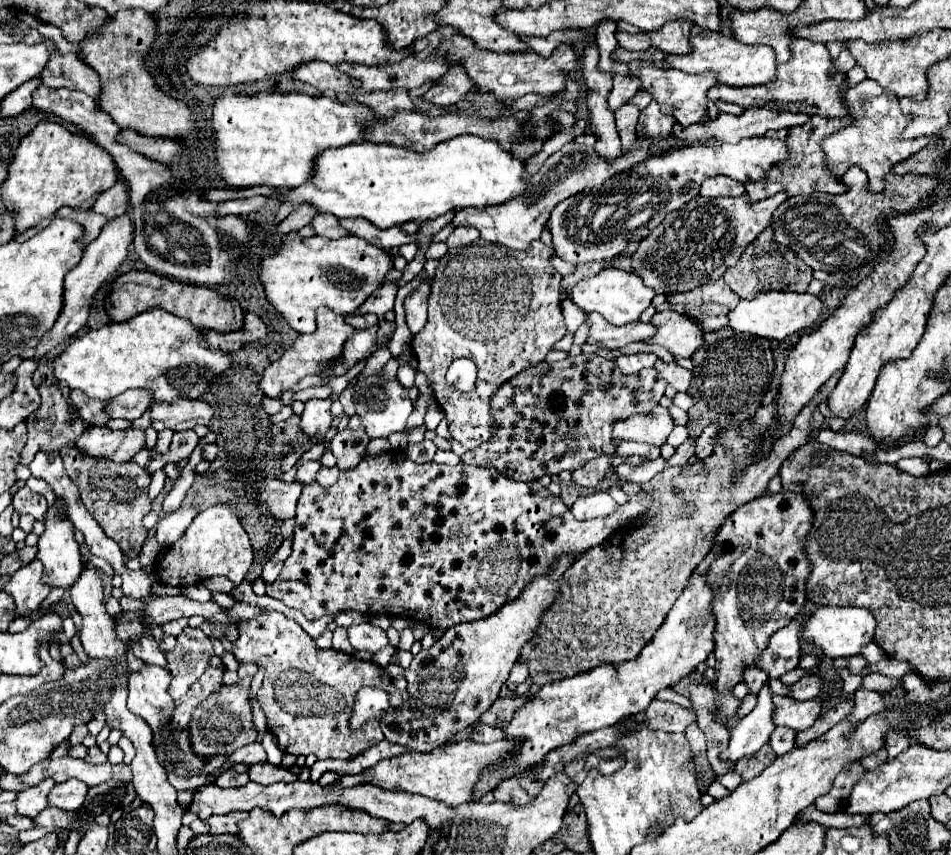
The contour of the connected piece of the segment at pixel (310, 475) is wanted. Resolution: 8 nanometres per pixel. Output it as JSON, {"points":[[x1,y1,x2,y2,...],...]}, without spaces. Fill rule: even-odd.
{"points":[[304,461,304,463,298,467,298,471,296,471,296,479,298,479,302,485,308,485,308,483,314,481,314,477,316,477,316,473,318,473,320,467,322,467,320,461]]}

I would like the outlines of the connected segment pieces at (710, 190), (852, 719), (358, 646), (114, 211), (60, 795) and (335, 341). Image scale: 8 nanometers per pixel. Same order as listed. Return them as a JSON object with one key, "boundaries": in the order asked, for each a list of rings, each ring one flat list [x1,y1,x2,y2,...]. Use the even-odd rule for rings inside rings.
{"boundaries":[[[712,177,712,179,706,179,700,187,700,195,702,197,740,197,744,195,744,185,742,183,736,183,734,179,728,179,728,177]],[[856,689,856,693,854,693,854,709,846,719,848,719,848,723,852,727,858,727,870,715,876,715,876,713,884,711,884,707,886,707,886,695,882,695,878,691]],[[370,623,348,627,348,641,356,651,368,651,368,653,376,653,388,645,386,633]],[[118,181,112,189,104,191,104,193,96,199,92,211,94,211,94,213,100,213,100,215,104,215,108,221,112,221,112,219,116,219,118,215,124,215,124,213,126,213,126,199,128,199,126,187,124,187,122,181]],[[70,779,70,781,58,783,48,793,48,805,72,813,72,811,76,811,84,803,86,793,88,793,88,785,86,783,82,783,78,779]],[[320,307,316,311,316,331,310,335,300,335,290,349,284,351,284,355,278,361,272,361,264,373,262,379,258,383,260,391,264,391,266,397,280,397,282,391,288,391,292,385,296,385,302,377,306,375,320,375,324,373,332,361,342,353,342,345,348,339,348,335,352,335,354,329,344,321,342,315,336,315,334,311],[324,363,328,363,328,367,324,367]]]}

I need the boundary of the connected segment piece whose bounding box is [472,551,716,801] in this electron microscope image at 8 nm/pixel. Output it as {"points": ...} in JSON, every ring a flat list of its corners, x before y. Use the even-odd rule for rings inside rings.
{"points":[[710,551,704,561,692,571,686,589,676,599,662,627,656,631,652,643,648,643,648,647,644,647,644,653,640,653,634,661,620,663,620,667,600,665,584,675,552,681,540,687,540,691,530,701,526,701,522,709,514,713,512,721,502,727,506,737,522,739,520,747,502,765,492,767,490,771,482,771,480,781,472,791,472,801,480,801,488,791,492,791,500,783,500,779,518,775,520,771,526,771,528,767,540,763,548,751,568,745,580,735,616,725,624,717,644,711,660,689,672,687,672,683,696,671,698,663,706,661,708,655,714,651,714,591,712,585,706,581,706,573,712,561,714,553]]}

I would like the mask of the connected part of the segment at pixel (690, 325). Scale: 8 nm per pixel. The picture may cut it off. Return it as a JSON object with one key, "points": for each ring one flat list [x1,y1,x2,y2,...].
{"points":[[658,311,650,323,656,327,656,333,644,343,660,345,676,357,692,357,704,339,698,323,676,311]]}

